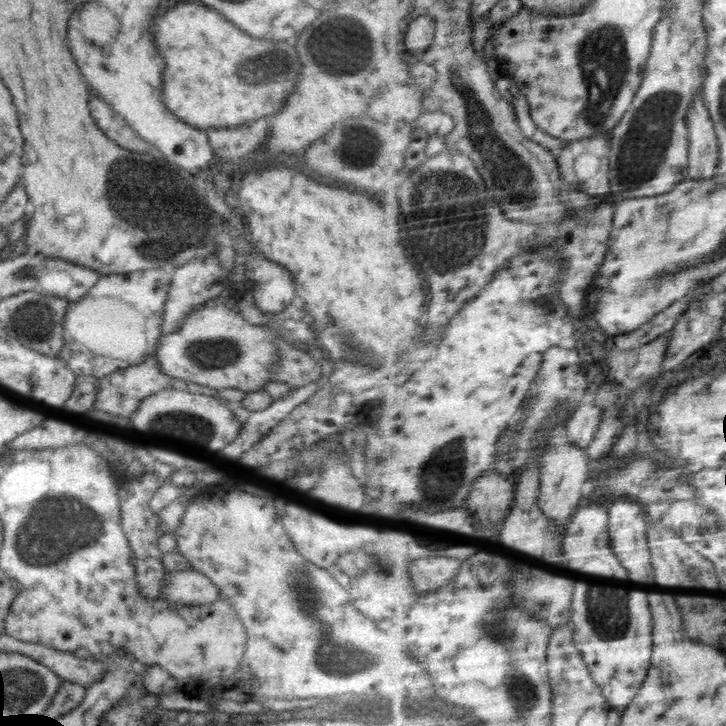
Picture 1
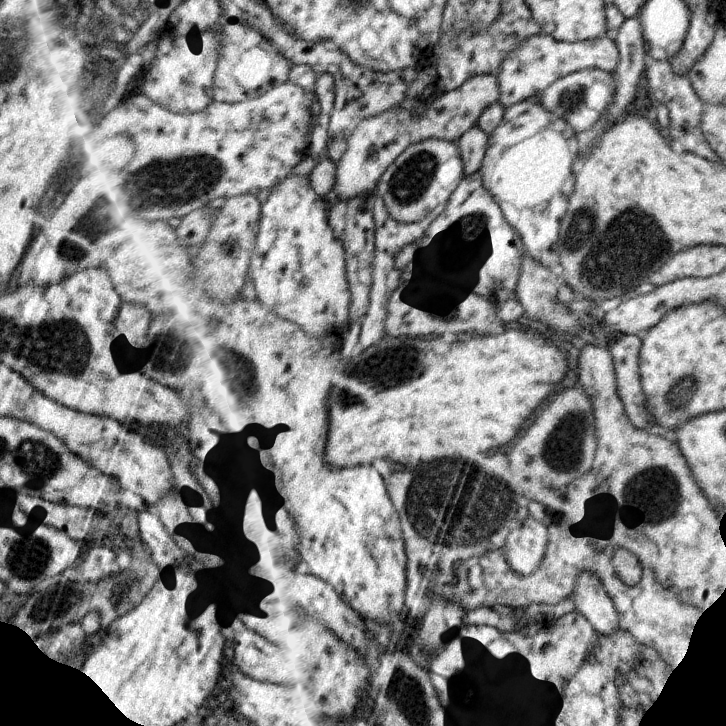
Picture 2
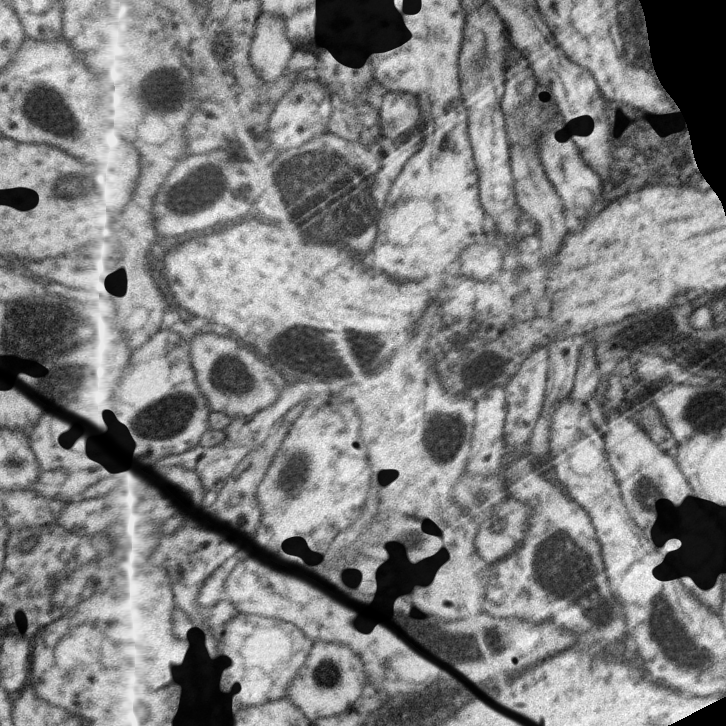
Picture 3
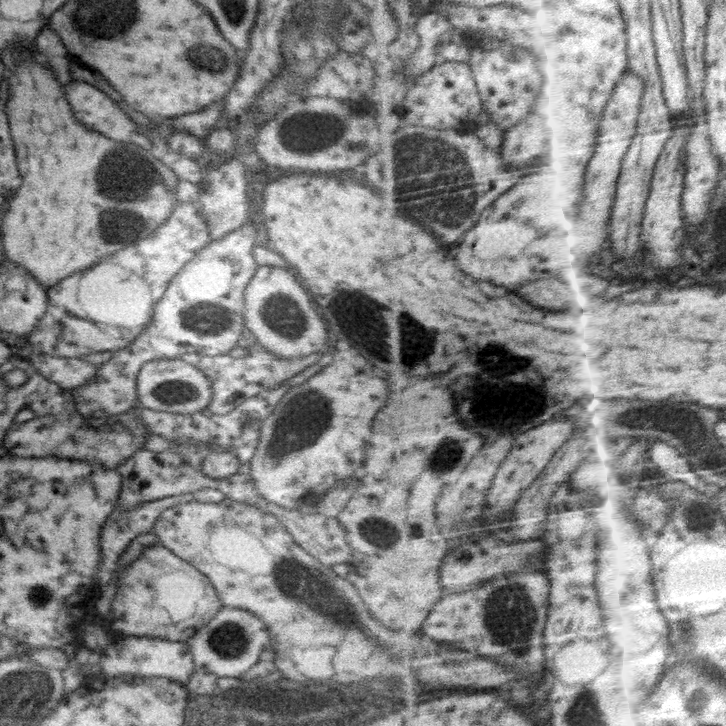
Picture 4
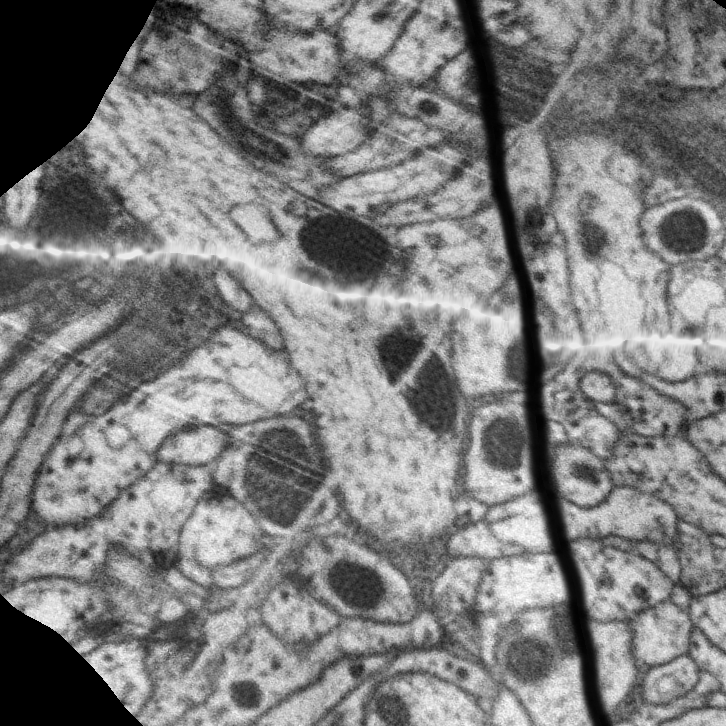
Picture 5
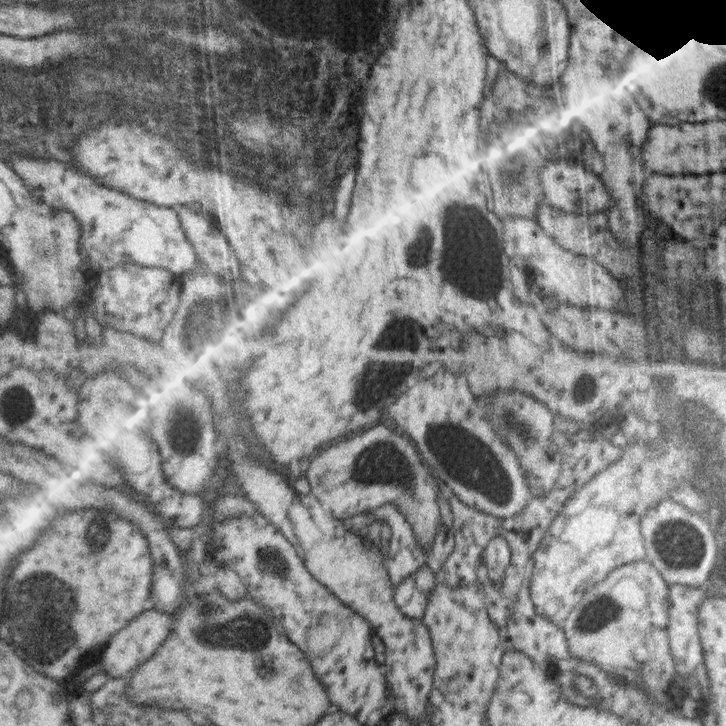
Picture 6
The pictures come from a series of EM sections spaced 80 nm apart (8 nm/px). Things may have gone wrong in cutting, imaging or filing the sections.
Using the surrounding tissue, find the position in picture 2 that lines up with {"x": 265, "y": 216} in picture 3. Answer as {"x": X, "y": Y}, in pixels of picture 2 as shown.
{"x": 497, "y": 452}

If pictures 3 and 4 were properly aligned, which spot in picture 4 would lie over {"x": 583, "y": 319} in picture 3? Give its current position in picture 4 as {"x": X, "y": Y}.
{"x": 620, "y": 382}

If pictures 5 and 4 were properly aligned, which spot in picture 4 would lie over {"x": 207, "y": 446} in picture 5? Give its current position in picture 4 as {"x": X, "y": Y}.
{"x": 504, "y": 158}

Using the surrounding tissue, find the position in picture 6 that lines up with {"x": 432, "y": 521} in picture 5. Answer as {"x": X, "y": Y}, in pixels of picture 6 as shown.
{"x": 272, "y": 452}

